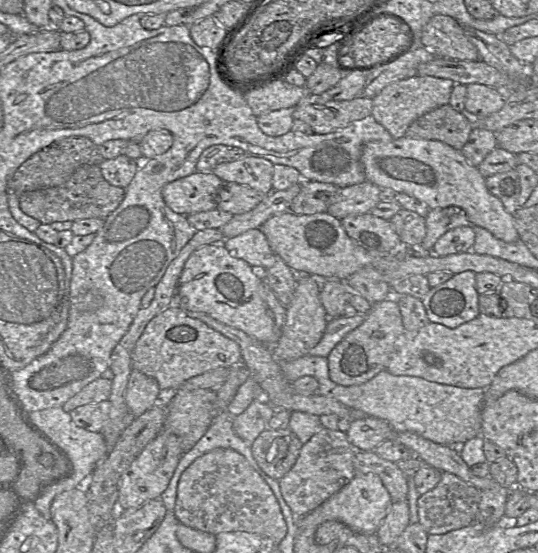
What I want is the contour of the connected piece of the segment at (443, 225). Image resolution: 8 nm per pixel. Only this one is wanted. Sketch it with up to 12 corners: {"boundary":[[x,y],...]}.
{"boundary":[[459,207],[430,210],[418,247],[432,253],[447,231],[470,225]]}

